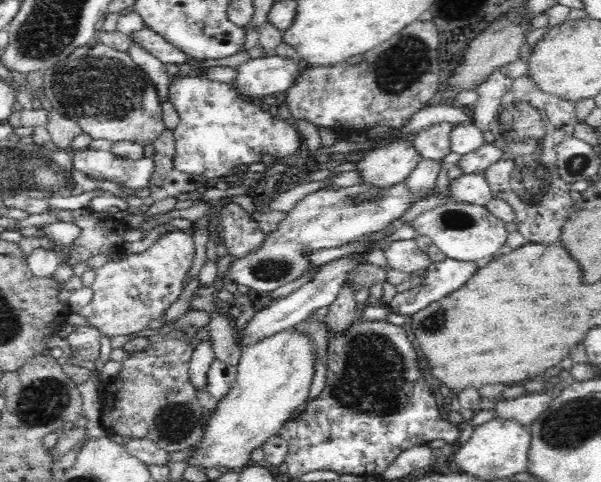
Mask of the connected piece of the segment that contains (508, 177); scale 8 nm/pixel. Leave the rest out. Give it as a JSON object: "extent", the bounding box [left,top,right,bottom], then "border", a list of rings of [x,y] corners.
{"extent":[484,73,578,243],"border":[[[527,73],[521,78],[515,78],[513,89],[503,96],[501,104],[501,112],[492,131],[496,136],[495,141],[506,148],[506,154],[504,158],[484,170],[492,196],[513,206],[516,214],[514,222],[526,242],[559,243],[573,201],[569,196],[569,184],[558,175],[556,147],[565,138],[573,136],[573,127],[578,123],[575,101],[553,92],[543,91],[536,78],[532,77],[532,73]]]}

